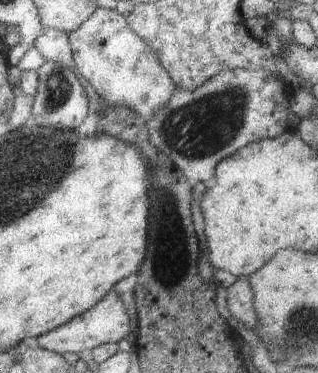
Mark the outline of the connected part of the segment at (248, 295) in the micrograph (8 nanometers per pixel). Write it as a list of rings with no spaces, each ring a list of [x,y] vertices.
[[[245,276],[238,278],[234,284],[226,290],[228,294],[228,306],[231,313],[249,330],[255,330],[258,326],[258,315],[254,306],[254,291],[250,279]]]

